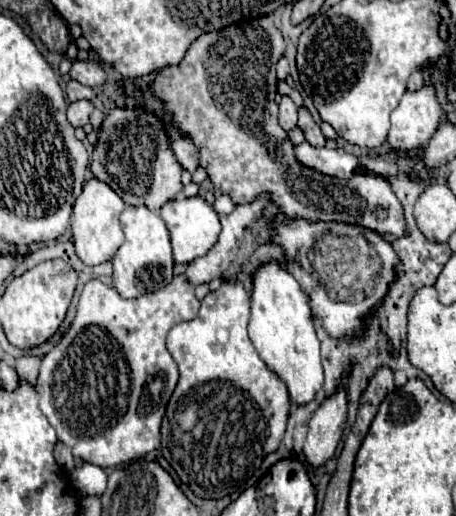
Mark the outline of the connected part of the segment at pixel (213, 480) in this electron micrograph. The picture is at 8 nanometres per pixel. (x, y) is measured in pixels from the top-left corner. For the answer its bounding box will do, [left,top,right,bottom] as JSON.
[161,280,291,500]

